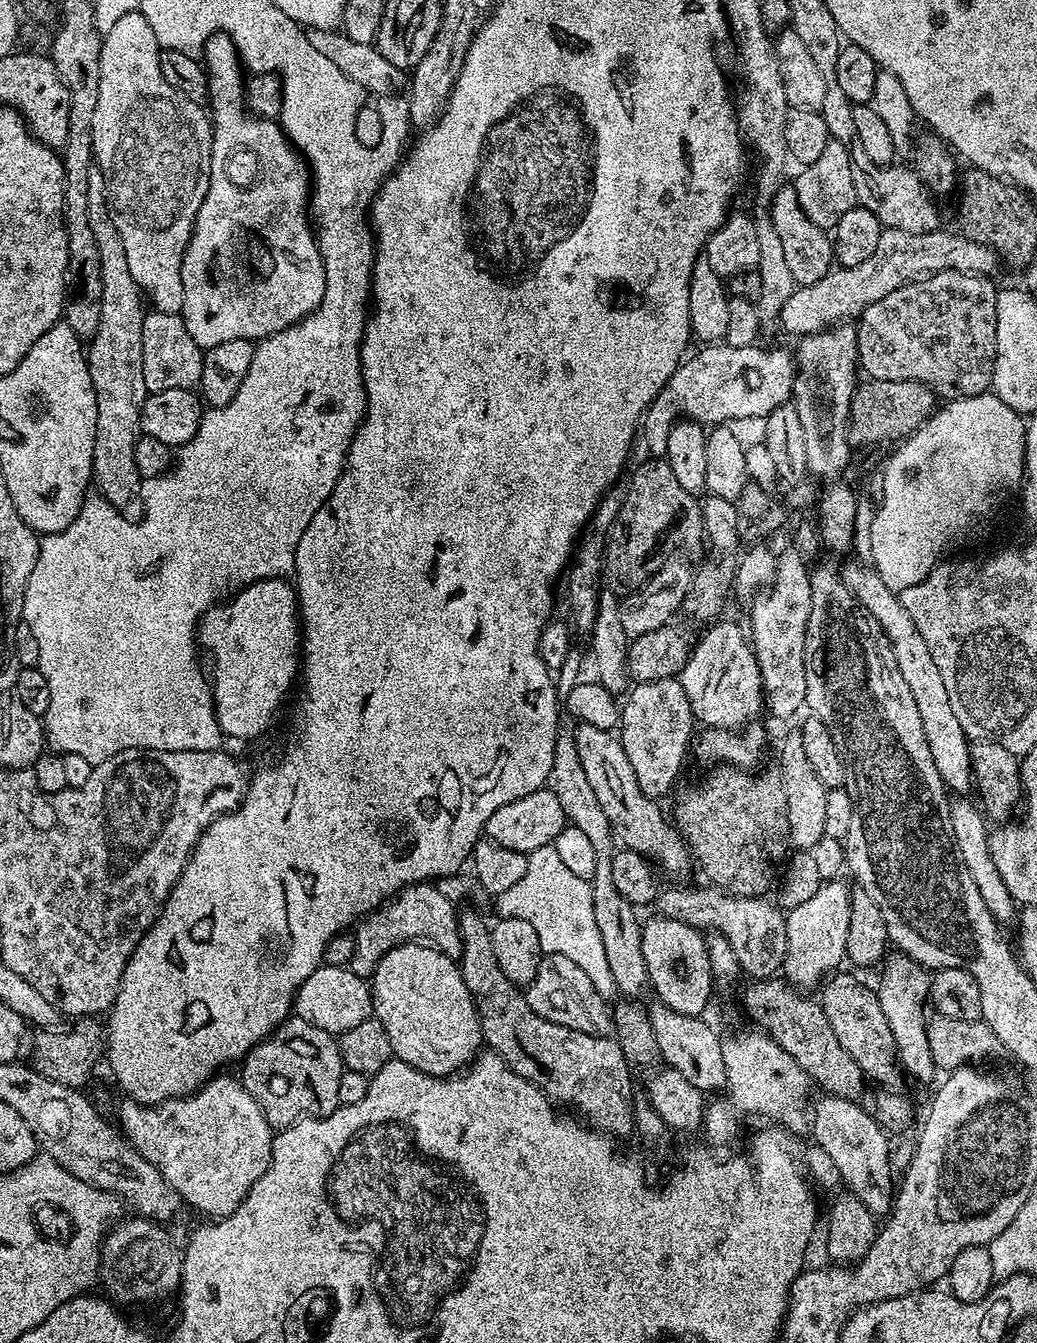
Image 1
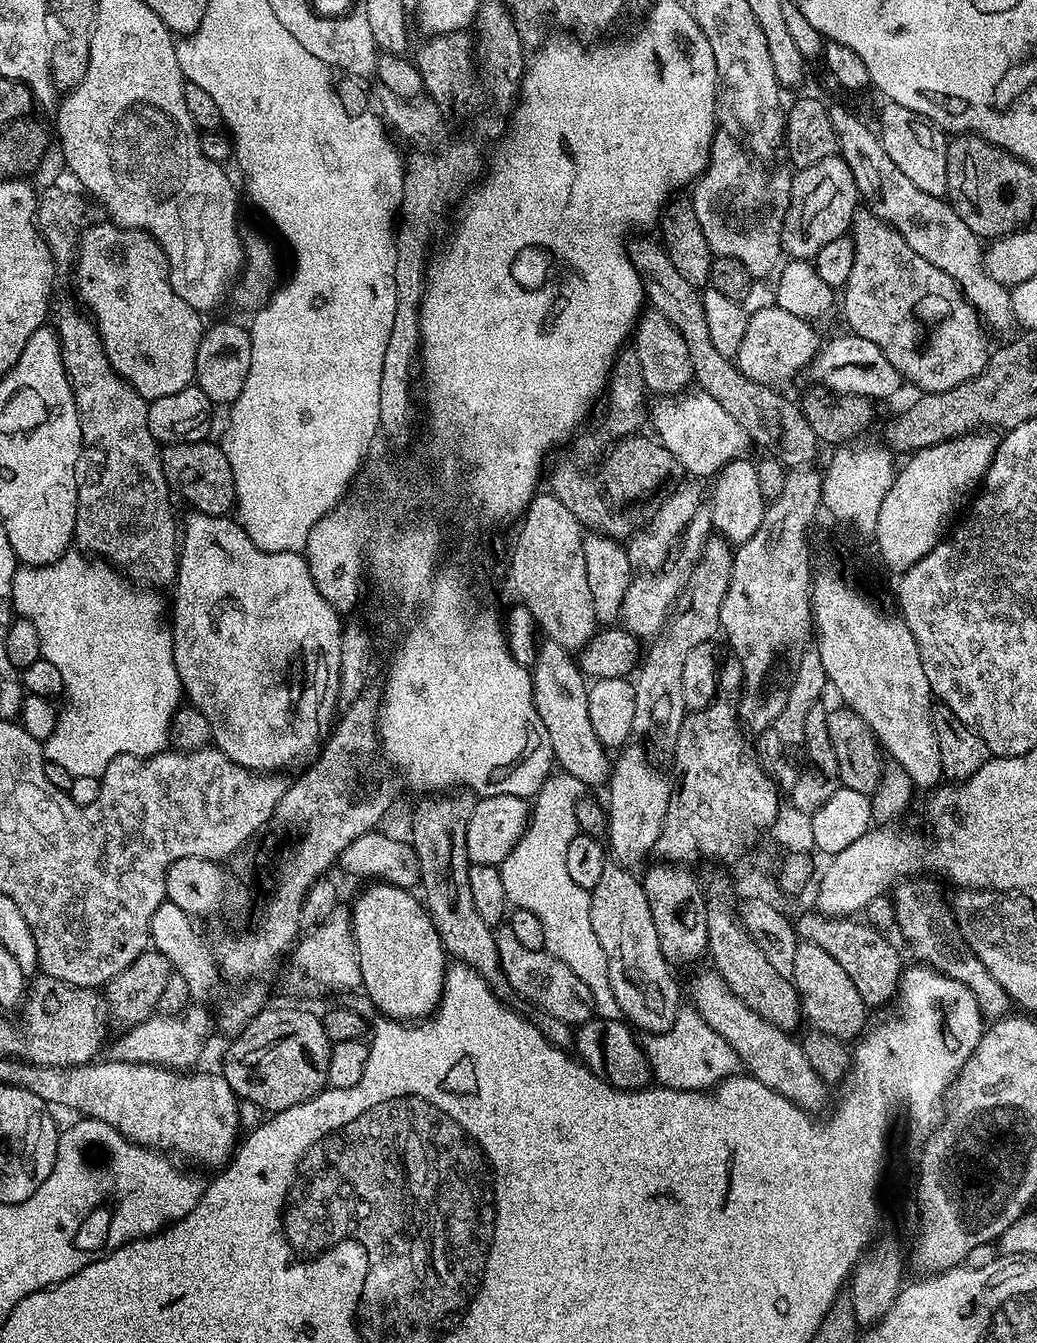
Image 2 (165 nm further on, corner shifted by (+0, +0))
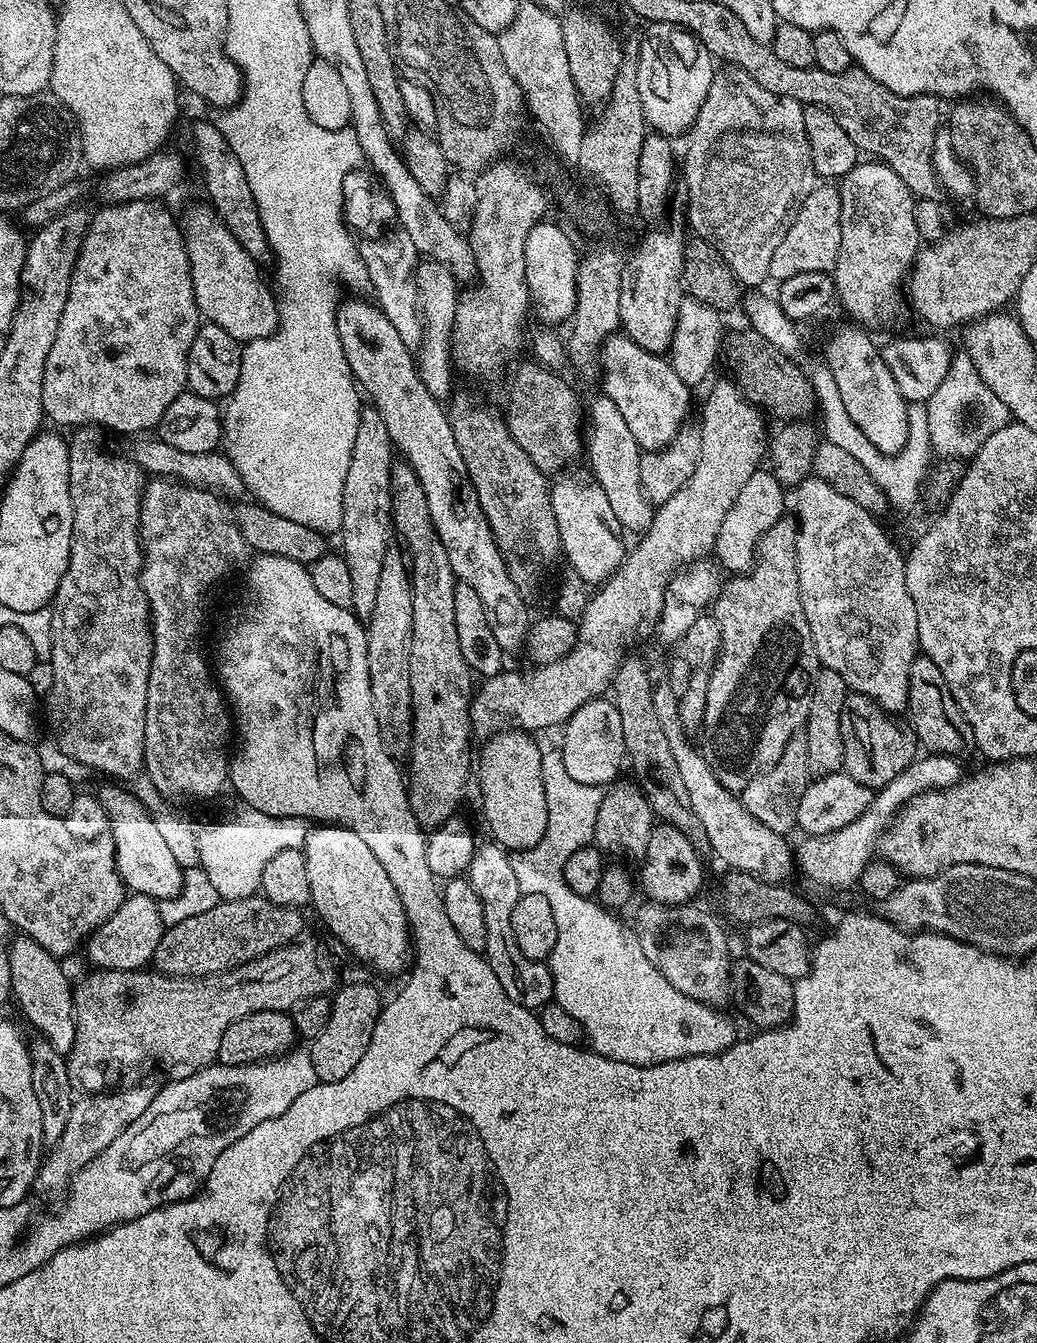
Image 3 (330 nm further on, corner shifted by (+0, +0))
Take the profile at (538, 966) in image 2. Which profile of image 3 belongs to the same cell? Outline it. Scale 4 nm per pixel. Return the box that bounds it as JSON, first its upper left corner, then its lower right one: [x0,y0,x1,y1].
[466,843,553,1010]

